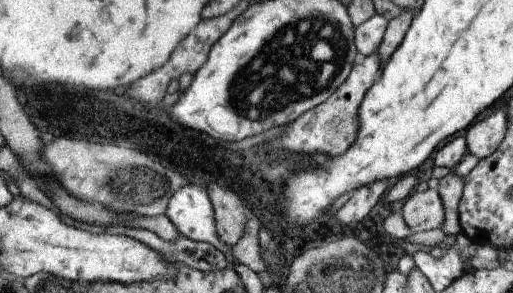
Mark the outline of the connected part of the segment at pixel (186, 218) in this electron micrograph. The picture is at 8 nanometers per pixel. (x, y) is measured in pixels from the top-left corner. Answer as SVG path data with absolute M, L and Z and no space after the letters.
M193 183L183 185L177 195L171 197L167 217L181 235L197 243L211 243L227 257L229 267L239 265L239 261L231 253L233 247L219 239L215 207L211 203L209 189L203 189Z

